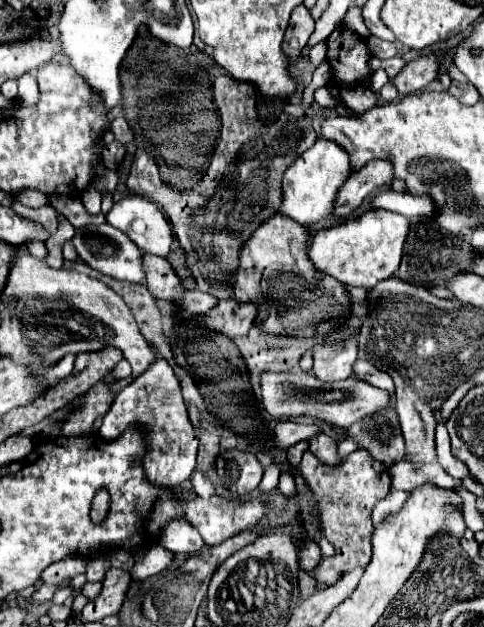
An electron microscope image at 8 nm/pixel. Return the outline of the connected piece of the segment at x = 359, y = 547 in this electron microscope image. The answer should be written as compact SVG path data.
M366 449L354 451L346 457L344 465L332 467L320 463L310 451L304 451L300 461L300 473L312 489L318 505L326 539L336 547L336 557L324 557L314 571L316 583L332 585L346 571L366 567L372 557L372 509L390 491L390 471L380 461L374 461Z

